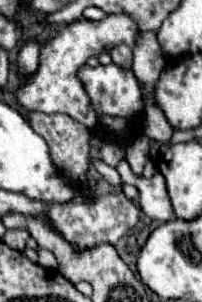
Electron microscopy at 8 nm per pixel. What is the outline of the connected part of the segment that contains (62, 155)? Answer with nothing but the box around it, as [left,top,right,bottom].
[29,112,91,186]

